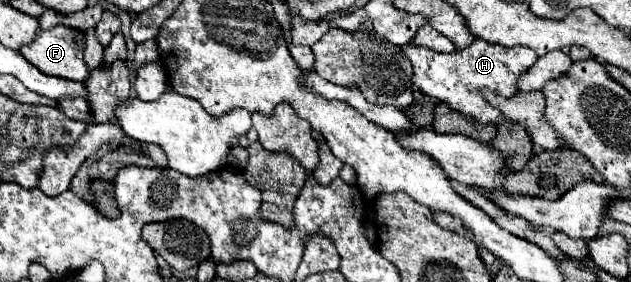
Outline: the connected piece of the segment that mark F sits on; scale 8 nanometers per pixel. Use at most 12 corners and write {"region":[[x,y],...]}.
{"region":[[41,30],[21,54],[47,76],[85,82],[83,32]]}

